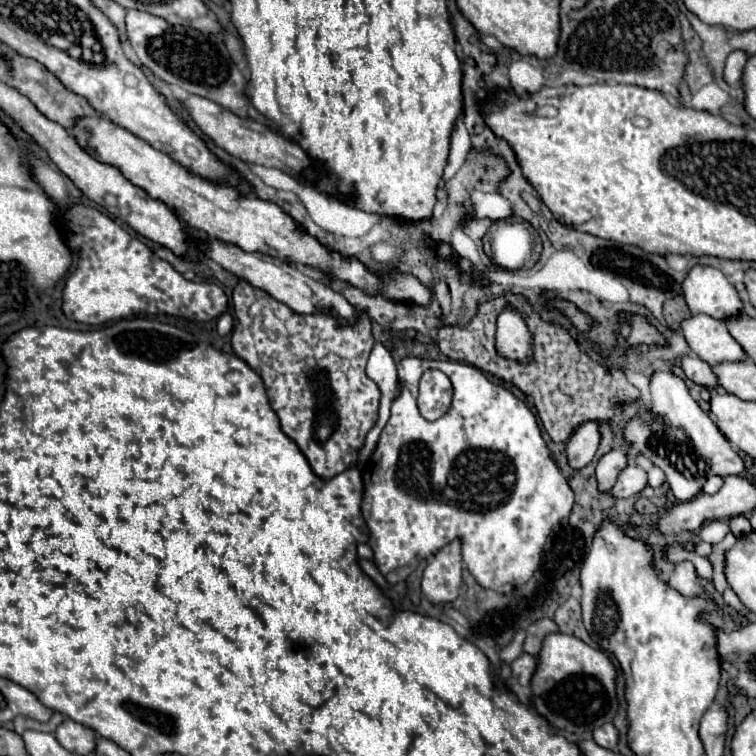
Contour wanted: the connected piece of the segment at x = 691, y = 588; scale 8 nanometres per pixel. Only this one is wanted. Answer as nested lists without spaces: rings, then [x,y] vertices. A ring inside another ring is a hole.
[[[684,560],[678,562],[674,568],[674,574],[670,576],[668,584],[678,590],[682,596],[706,596],[708,592],[702,588],[702,584],[698,582],[698,574],[692,562]]]

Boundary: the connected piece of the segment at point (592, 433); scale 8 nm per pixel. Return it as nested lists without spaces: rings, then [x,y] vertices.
[[[584,422],[568,440],[566,440],[566,458],[572,470],[580,470],[590,464],[600,444],[600,432],[596,422]]]

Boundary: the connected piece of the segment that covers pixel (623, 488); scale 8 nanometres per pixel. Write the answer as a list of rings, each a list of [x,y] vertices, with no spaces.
[[[628,466],[620,472],[616,486],[612,488],[612,496],[616,498],[630,498],[640,494],[648,484],[648,474],[644,468],[638,466]]]

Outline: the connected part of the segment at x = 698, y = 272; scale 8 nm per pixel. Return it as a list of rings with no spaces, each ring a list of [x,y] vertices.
[[[692,266],[682,282],[682,294],[692,314],[708,314],[718,320],[742,314],[742,300],[736,288],[712,266]]]

